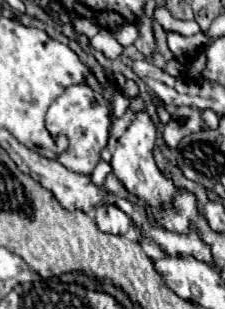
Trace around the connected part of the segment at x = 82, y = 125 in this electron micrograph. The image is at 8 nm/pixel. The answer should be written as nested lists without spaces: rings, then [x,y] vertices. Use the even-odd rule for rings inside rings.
[[[73,84],[65,88],[65,92],[49,106],[45,122],[47,122],[47,130],[53,136],[65,134],[69,138],[69,148],[63,154],[59,154],[57,160],[65,168],[79,168],[79,174],[91,174],[97,162],[101,160],[101,150],[107,146],[107,138],[109,138],[111,118],[105,98],[87,84]]]

